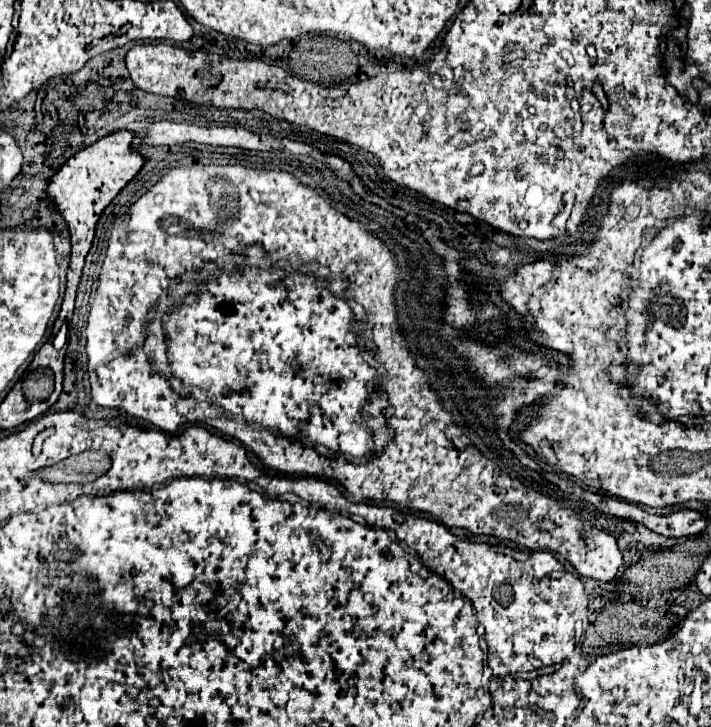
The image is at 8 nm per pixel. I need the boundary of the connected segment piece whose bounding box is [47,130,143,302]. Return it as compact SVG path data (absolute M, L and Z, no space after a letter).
M115 132L109 134L85 150L71 156L49 180L47 184L47 202L51 202L57 212L63 216L69 234L71 234L71 264L67 272L67 290L65 290L65 302L75 300L79 280L83 274L83 262L91 248L93 236L95 236L95 224L103 212L103 208L117 196L117 192L139 172L143 166L143 158L131 150L131 132Z

